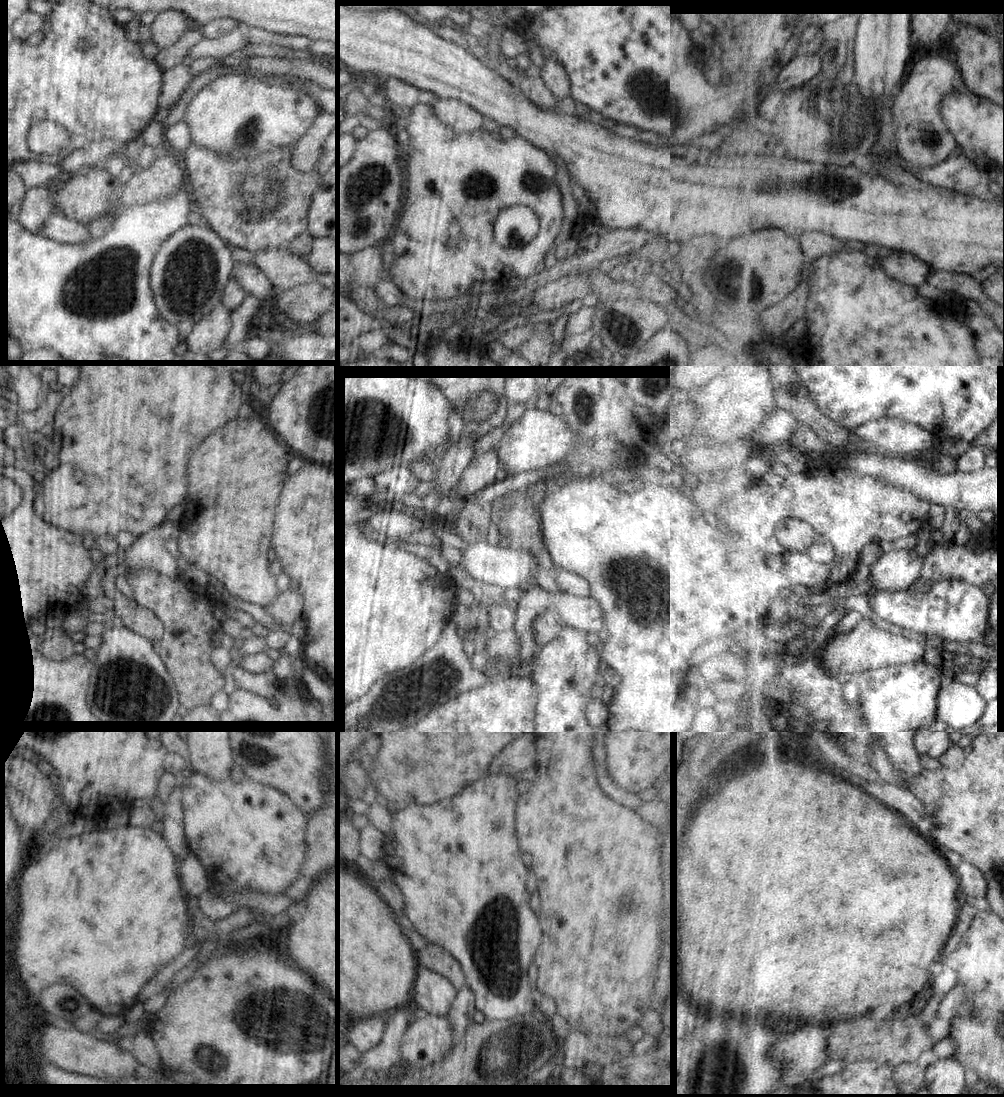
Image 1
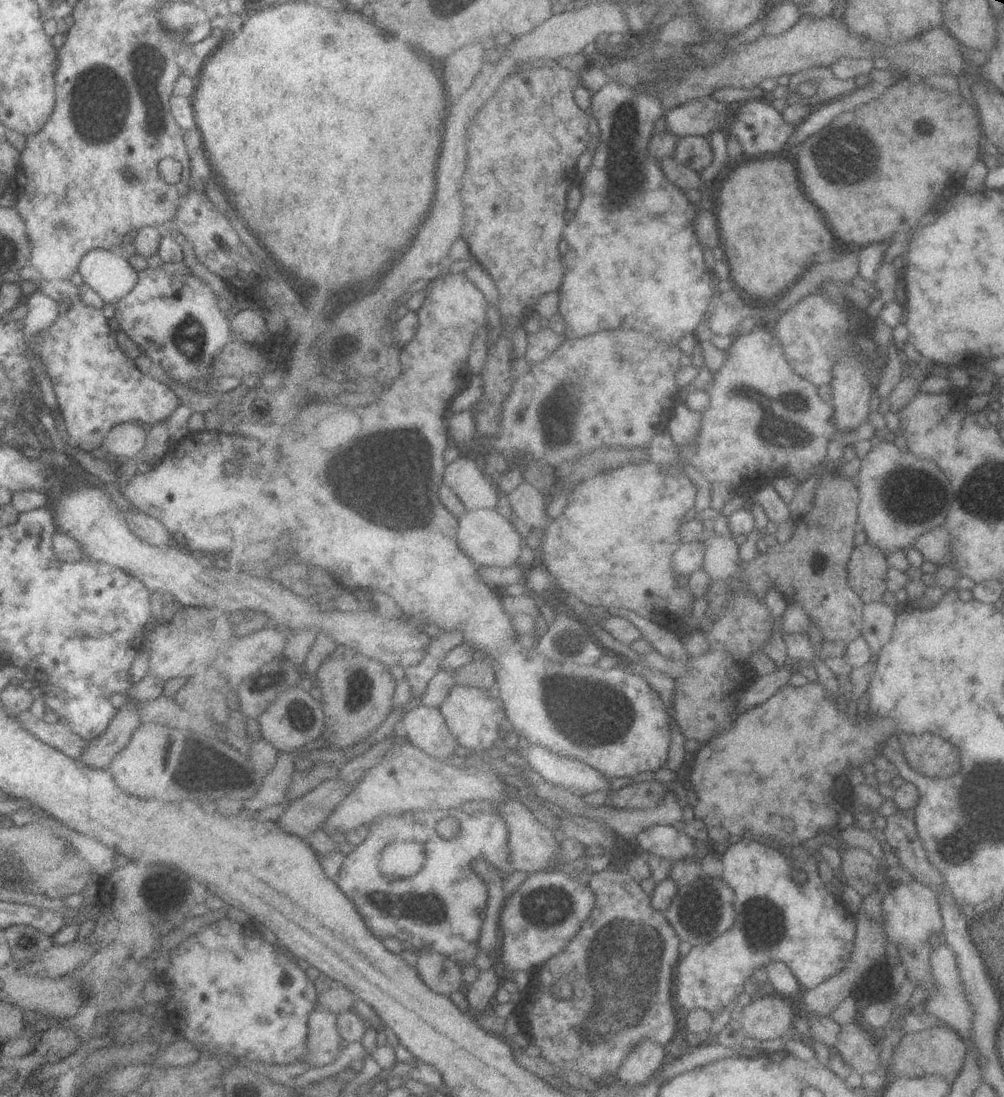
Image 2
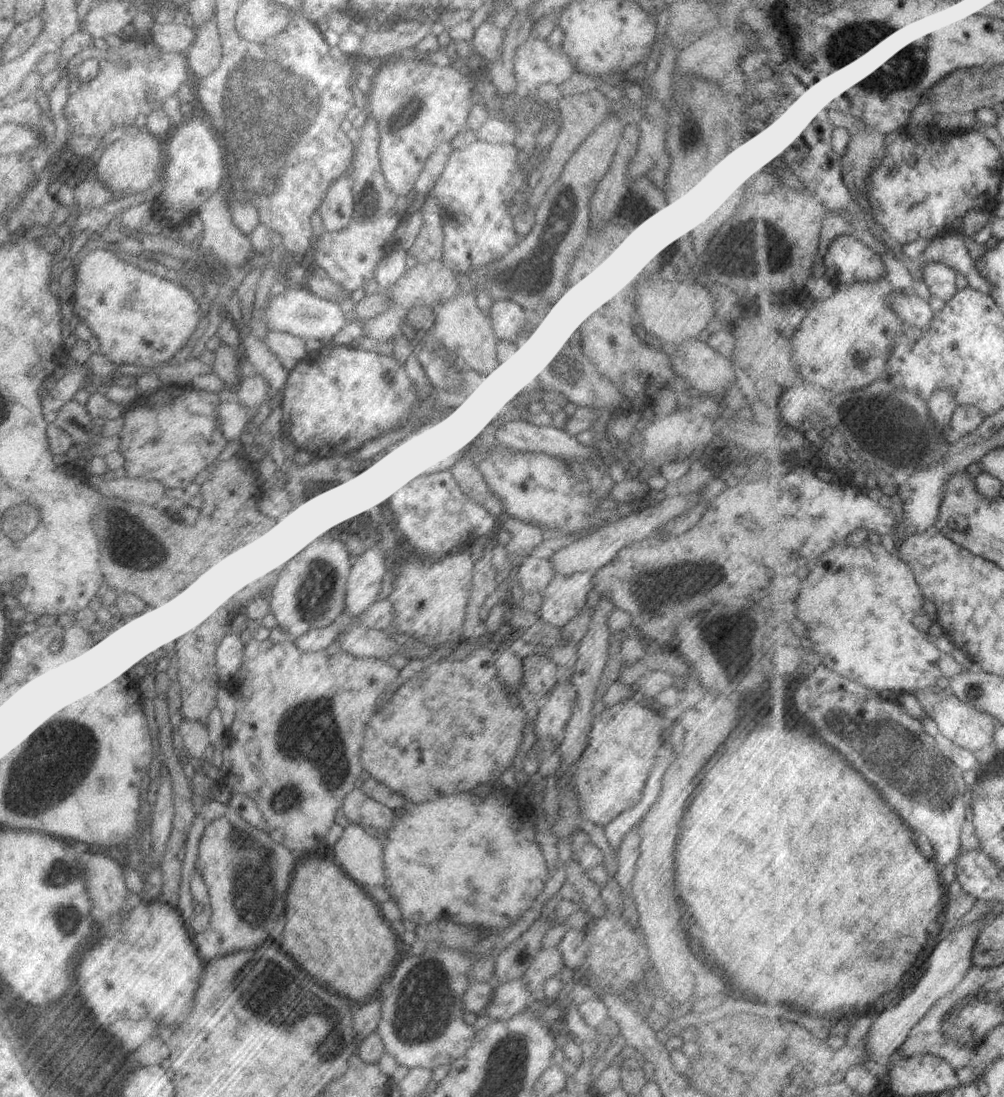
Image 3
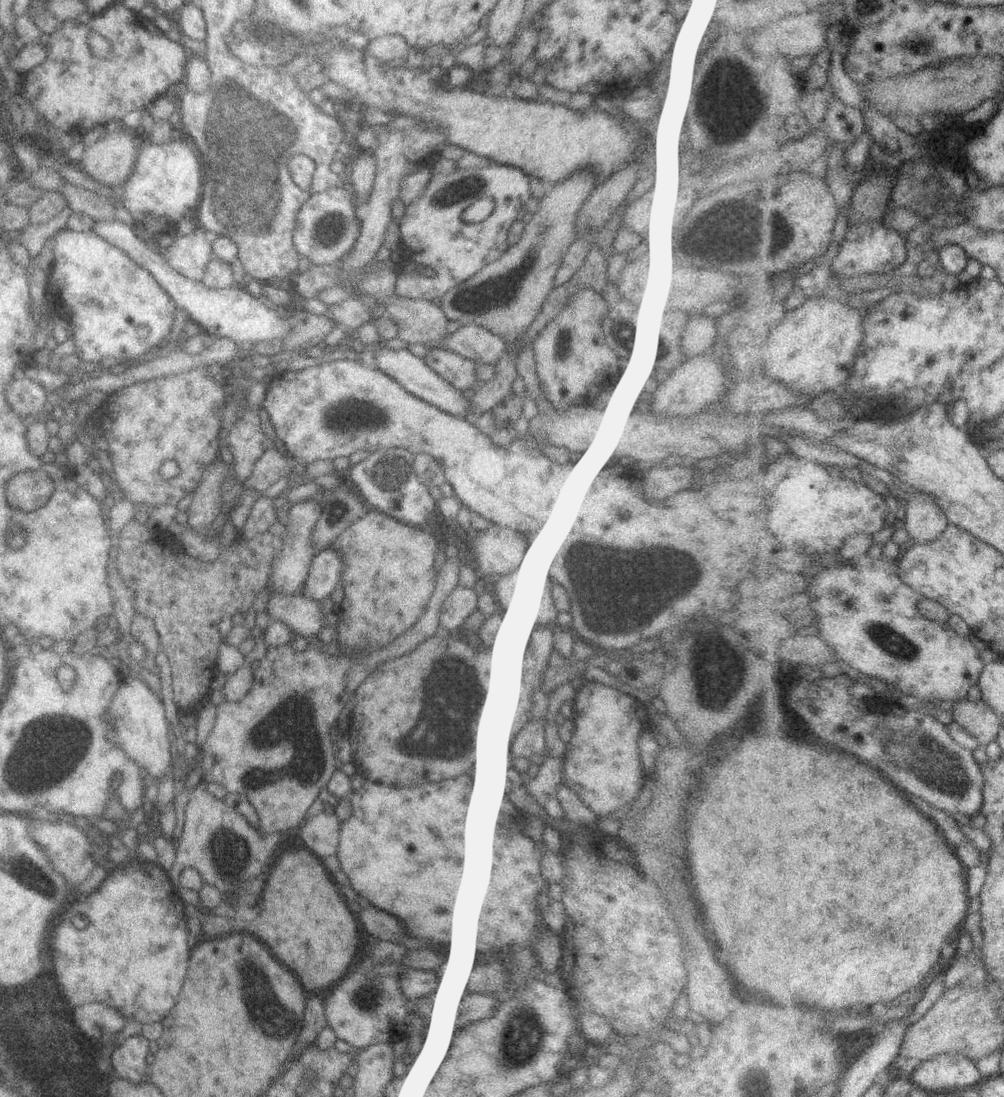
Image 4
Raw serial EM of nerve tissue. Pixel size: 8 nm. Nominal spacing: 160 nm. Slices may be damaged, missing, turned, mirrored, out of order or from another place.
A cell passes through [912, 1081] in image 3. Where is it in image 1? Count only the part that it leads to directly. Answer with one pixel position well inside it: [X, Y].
[946, 1079]

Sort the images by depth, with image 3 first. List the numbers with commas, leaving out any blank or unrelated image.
3, 4, 2, 1

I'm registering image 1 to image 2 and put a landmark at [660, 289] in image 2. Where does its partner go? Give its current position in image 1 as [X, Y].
[423, 842]

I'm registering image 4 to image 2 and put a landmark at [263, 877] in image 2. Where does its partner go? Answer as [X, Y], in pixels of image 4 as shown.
[608, 144]

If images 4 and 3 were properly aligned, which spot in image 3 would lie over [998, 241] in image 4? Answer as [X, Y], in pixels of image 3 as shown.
[977, 257]

